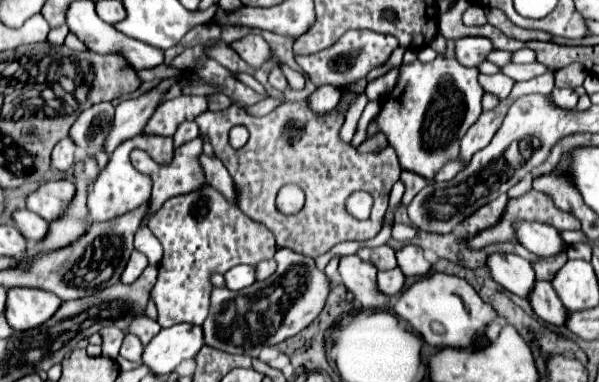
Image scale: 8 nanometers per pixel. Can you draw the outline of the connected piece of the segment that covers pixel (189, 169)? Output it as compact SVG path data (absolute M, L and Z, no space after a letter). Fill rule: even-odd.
M196 137L194 141L188 141L186 145L178 147L178 149L174 151L174 161L172 161L168 167L162 167L162 165L158 165L158 163L154 163L152 157L146 155L142 149L134 149L134 151L130 153L132 165L134 165L140 173L148 175L148 177L152 179L152 183L154 183L154 187L152 187L152 199L150 199L146 217L142 217L142 227L148 227L148 217L152 217L152 213L156 213L166 199L176 197L176 195L186 195L186 193L192 193L192 191L200 191L200 189L204 189L204 187L208 185L208 181L206 181L206 177L204 177L204 169L202 169L202 165L200 165L200 153L202 153L202 141L200 141L200 137Z

